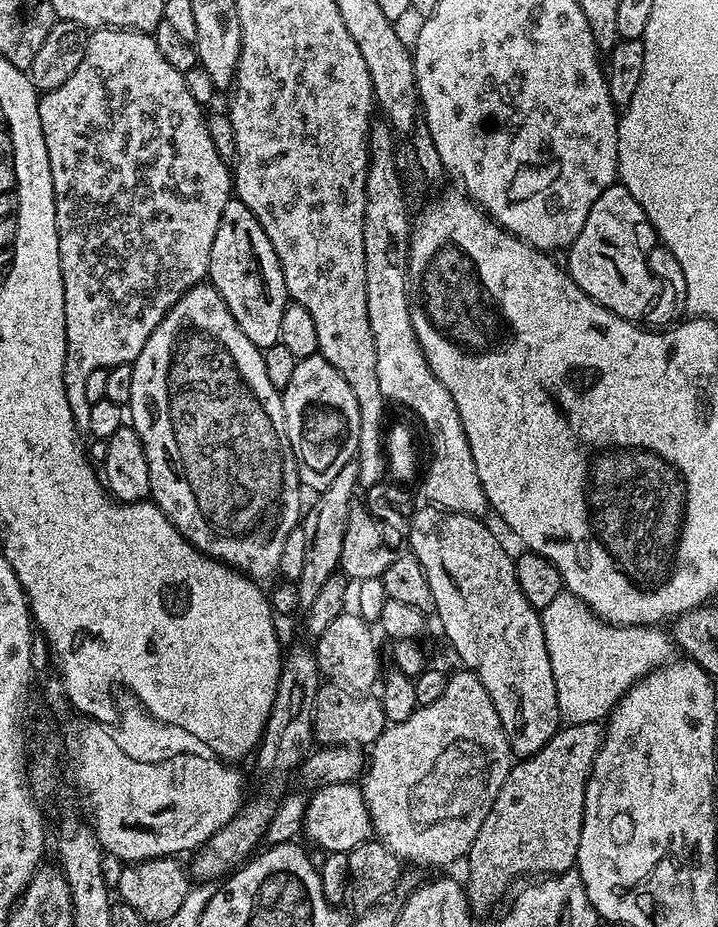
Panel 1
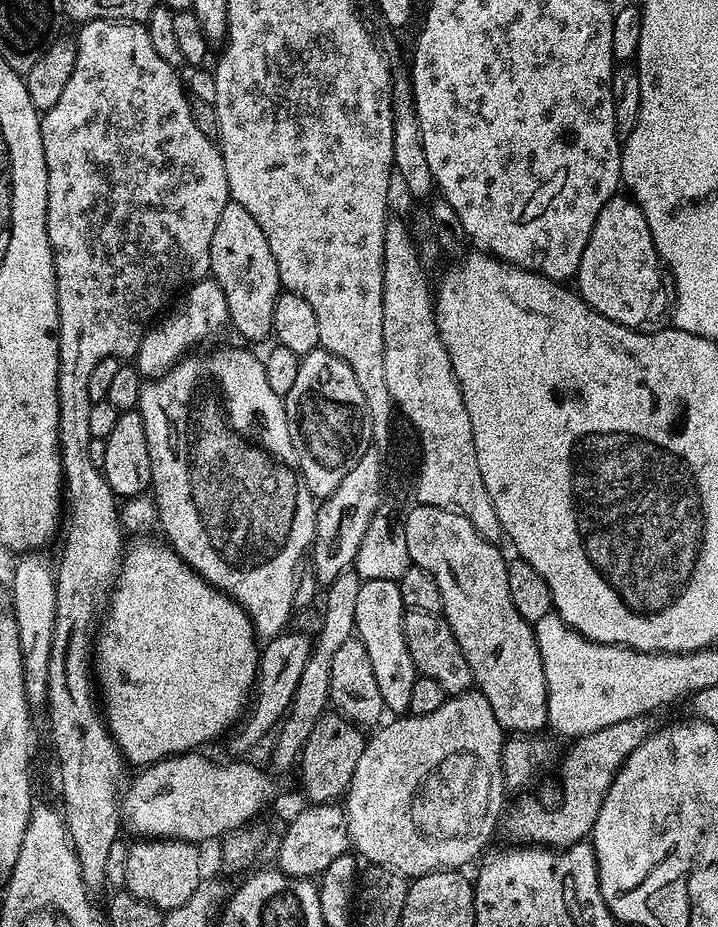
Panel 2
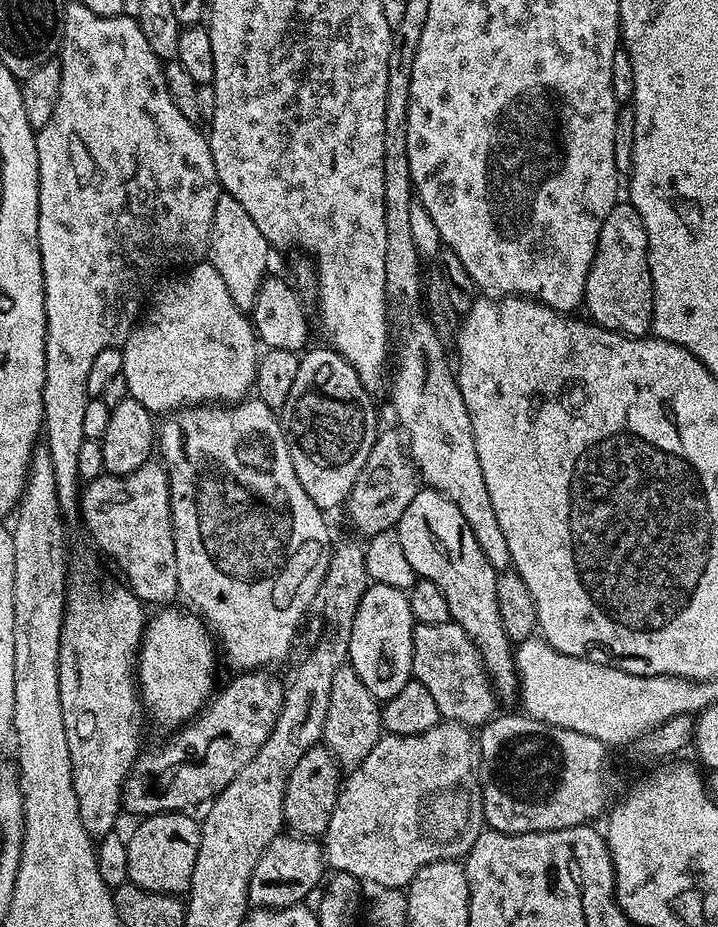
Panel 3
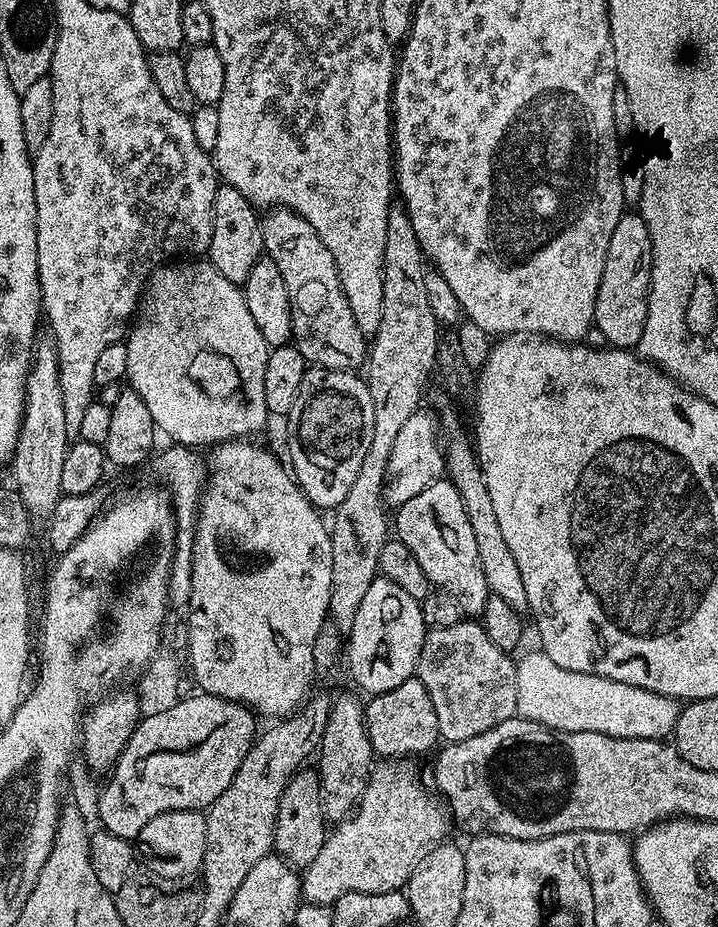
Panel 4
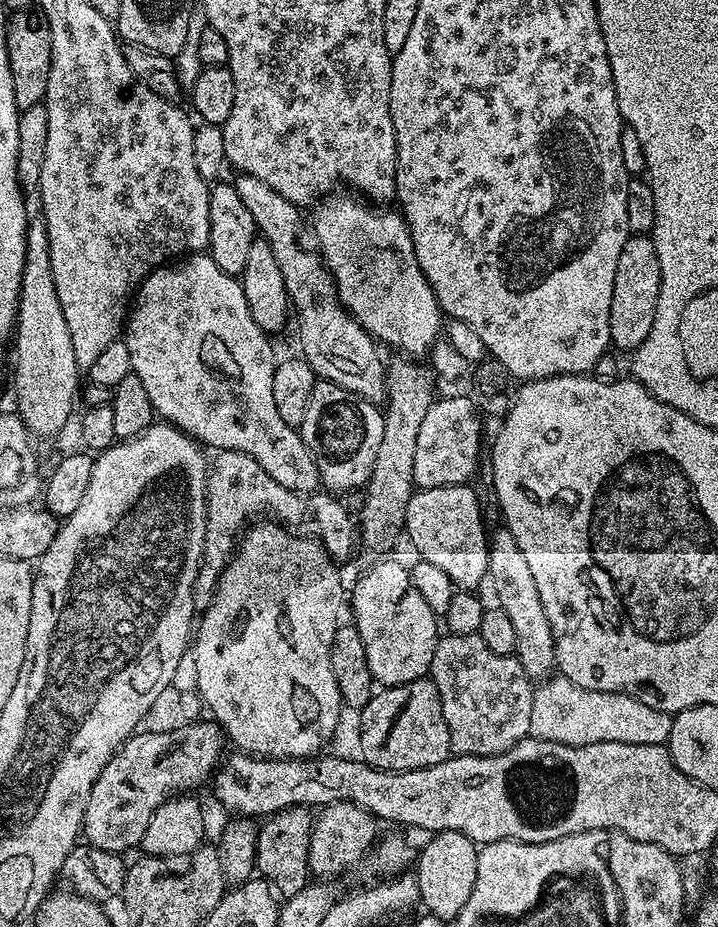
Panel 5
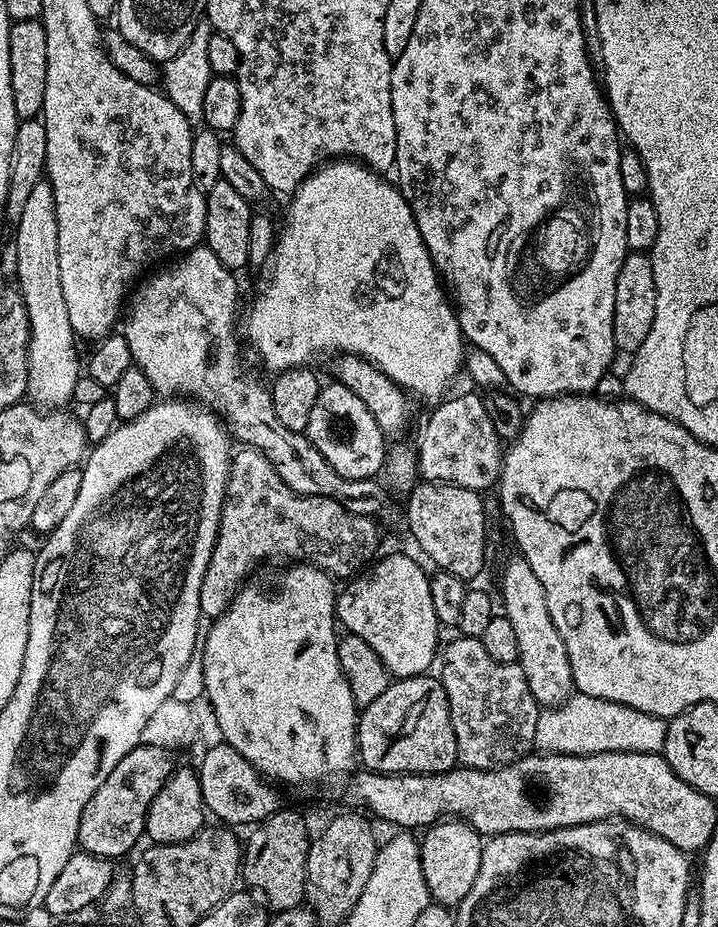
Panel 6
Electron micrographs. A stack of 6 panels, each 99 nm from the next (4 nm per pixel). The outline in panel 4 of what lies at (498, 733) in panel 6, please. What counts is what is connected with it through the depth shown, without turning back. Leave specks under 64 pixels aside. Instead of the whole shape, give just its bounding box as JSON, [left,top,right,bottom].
[415,618,517,744]

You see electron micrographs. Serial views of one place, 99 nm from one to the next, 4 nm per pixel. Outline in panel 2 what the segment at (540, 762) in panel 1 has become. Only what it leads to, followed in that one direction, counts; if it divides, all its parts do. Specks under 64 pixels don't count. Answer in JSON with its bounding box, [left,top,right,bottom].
[503,716,654,850]

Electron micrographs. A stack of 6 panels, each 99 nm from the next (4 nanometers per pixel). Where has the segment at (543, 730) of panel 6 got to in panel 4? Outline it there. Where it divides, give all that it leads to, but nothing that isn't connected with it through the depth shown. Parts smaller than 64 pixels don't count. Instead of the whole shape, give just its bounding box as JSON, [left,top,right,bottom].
[516,650,681,740]

